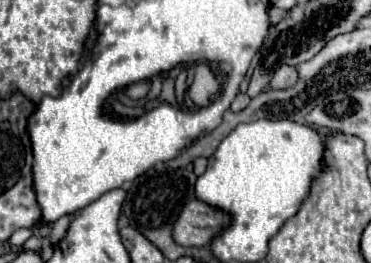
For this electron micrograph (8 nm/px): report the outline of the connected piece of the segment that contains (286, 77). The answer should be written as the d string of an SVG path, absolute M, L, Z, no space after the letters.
M284 64L284 66L280 66L280 68L274 72L270 86L272 86L272 88L276 88L276 90L292 88L292 86L296 84L296 80L298 80L298 70L296 70L294 66Z

